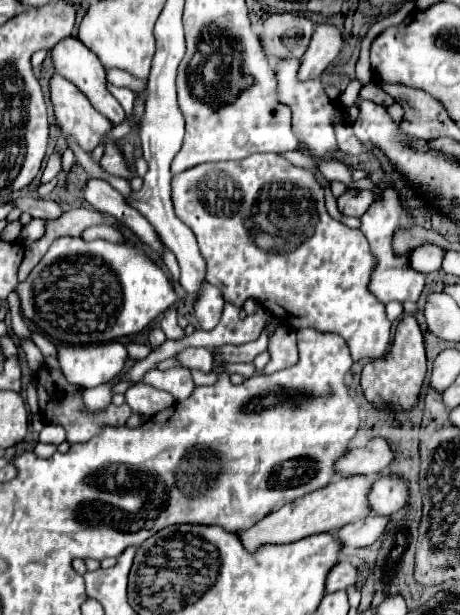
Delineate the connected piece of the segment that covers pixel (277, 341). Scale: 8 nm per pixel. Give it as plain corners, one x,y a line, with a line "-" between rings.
278,326
278,330
270,338
270,362
262,370
262,374
274,374
278,370
290,368
298,362
298,348
296,348
296,330
290,326

